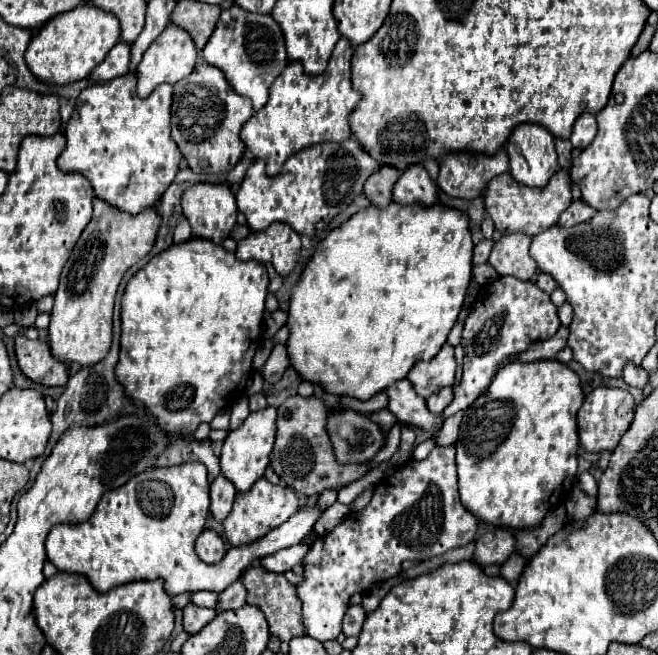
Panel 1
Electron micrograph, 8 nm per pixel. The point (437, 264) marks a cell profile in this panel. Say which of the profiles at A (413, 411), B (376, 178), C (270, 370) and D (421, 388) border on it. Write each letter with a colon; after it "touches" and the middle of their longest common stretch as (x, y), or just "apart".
A: touches (394, 382)
B: touches (380, 207)
C: touches (288, 354)
D: touches (425, 360)

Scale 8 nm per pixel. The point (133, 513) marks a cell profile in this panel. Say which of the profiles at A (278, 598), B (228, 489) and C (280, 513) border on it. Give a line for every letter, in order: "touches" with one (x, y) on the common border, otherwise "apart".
A: touches (244, 571)
B: touches (209, 497)
C: touches (269, 531)

